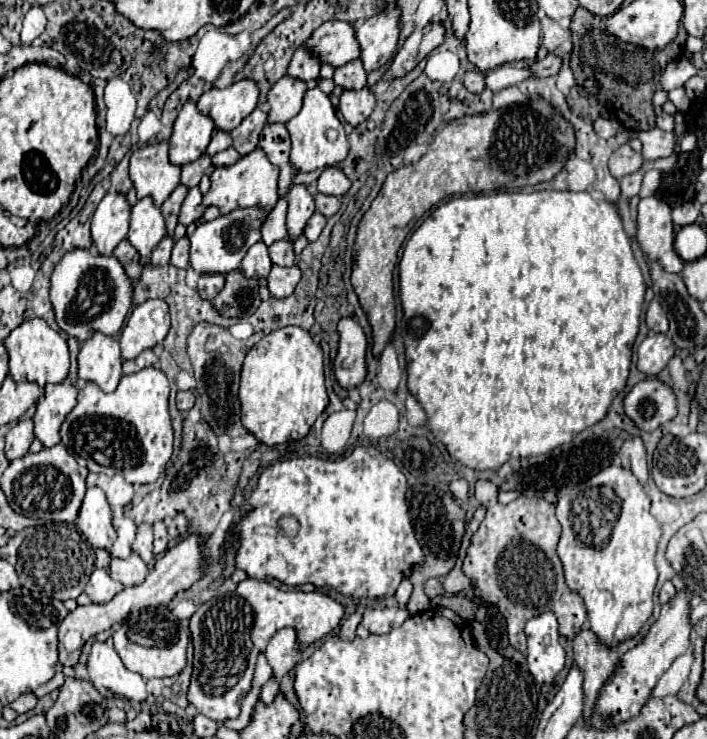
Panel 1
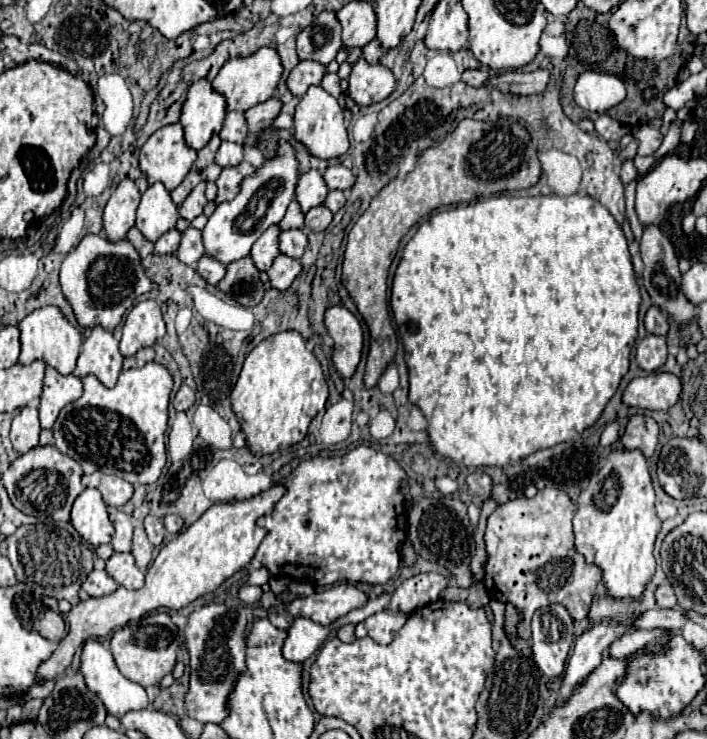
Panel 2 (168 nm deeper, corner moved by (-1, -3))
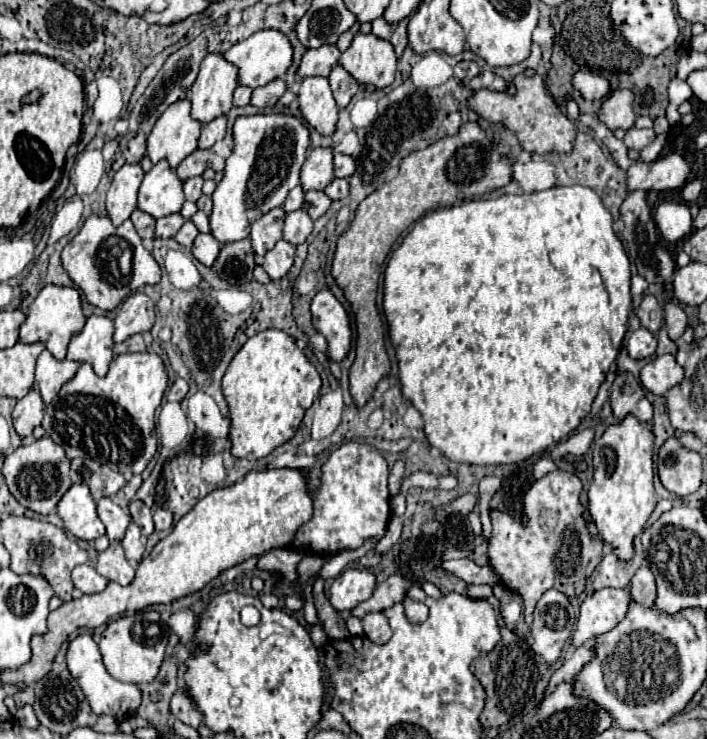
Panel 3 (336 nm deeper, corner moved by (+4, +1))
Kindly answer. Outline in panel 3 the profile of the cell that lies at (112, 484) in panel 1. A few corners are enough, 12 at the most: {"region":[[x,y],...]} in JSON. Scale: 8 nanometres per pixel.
{"region":[[107,466],[93,472],[89,488],[95,502],[117,494],[125,478]]}

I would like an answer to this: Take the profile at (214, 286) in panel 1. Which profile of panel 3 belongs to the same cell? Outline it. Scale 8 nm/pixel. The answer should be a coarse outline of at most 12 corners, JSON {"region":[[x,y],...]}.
{"region":[[199,234],[191,254],[205,266],[219,256],[219,242]]}

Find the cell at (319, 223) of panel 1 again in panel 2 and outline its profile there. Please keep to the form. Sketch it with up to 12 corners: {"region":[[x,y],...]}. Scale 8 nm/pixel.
{"region":[[326,206],[306,212],[306,230],[322,232],[332,222]]}

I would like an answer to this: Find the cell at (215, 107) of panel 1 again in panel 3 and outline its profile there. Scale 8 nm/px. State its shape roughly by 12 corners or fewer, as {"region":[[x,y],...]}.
{"region":[[261,30],[223,56],[241,86],[259,88],[287,72],[293,50]]}

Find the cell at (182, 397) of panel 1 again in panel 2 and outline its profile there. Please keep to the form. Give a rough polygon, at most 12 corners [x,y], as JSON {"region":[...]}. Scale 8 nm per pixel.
{"region":[[182,384],[174,396],[174,408],[188,410],[194,390]]}

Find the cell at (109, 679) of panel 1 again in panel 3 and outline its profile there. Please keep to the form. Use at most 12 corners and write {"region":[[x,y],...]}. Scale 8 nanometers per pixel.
{"region":[[91,634],[67,650],[67,666],[95,714],[123,720],[141,704],[137,684],[113,678]]}

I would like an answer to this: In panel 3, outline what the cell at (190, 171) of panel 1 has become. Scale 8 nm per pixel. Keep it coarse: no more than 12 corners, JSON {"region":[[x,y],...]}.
{"region":[[219,116],[201,130],[199,148],[213,148],[225,138],[225,118]]}

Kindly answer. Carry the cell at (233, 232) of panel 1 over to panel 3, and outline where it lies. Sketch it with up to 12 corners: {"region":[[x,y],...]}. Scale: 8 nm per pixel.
{"region":[[287,114],[237,118],[213,192],[211,234],[251,224],[299,184],[309,128]]}

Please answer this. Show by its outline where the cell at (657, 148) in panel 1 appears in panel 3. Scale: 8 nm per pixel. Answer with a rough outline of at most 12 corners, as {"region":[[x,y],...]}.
{"region":[[651,128],[627,130],[623,142],[627,148],[643,150],[655,138]]}

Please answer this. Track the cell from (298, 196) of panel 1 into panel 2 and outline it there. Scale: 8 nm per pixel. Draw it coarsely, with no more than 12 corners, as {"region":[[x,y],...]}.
{"region":[[320,170],[298,178],[302,212],[324,204],[328,186]]}

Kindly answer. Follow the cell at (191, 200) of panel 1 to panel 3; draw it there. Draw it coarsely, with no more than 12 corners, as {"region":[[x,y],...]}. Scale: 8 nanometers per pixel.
{"region":[[201,176],[183,184],[185,200],[197,202],[203,186]]}

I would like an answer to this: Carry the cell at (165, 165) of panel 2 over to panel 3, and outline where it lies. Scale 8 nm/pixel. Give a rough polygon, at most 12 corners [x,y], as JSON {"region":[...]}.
{"region":[[179,100],[147,138],[153,164],[177,168],[197,150],[201,126]]}

